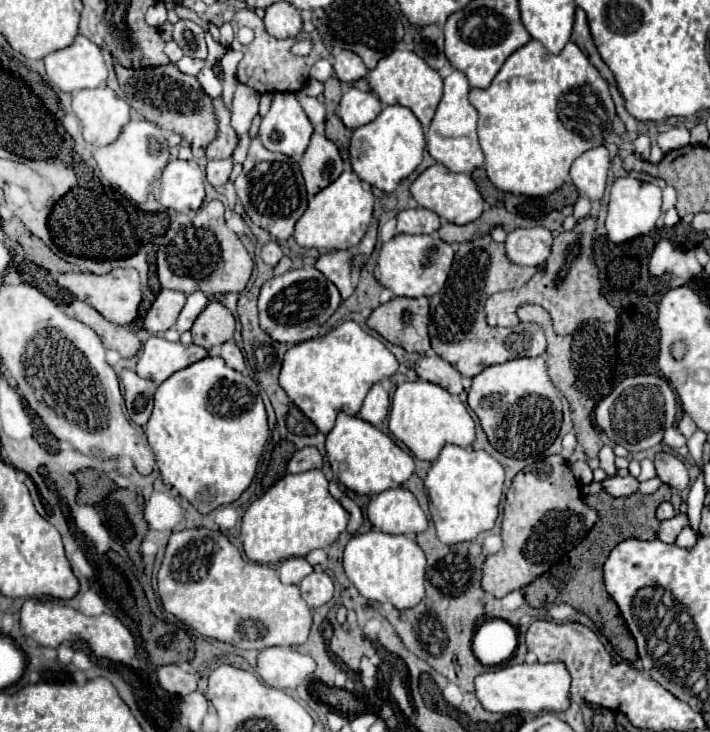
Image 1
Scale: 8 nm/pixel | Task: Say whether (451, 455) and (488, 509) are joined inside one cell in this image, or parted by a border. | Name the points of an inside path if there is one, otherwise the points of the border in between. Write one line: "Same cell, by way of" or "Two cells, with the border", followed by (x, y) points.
Same cell, by way of (462, 455)

